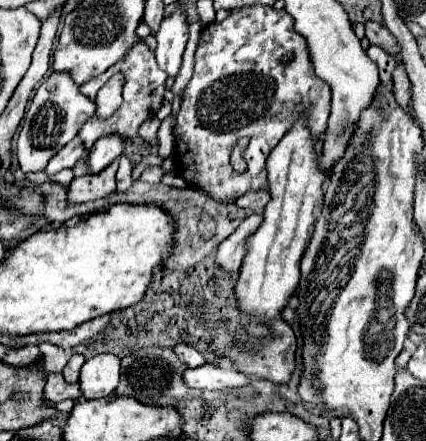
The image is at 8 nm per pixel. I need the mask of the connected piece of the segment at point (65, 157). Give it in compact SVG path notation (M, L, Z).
M73 138L69 144L65 144L65 148L61 148L61 152L57 152L57 156L53 156L53 160L49 160L49 166L45 166L45 174L49 178L53 178L59 170L63 168L73 168L73 164L83 156L83 144L79 138Z

